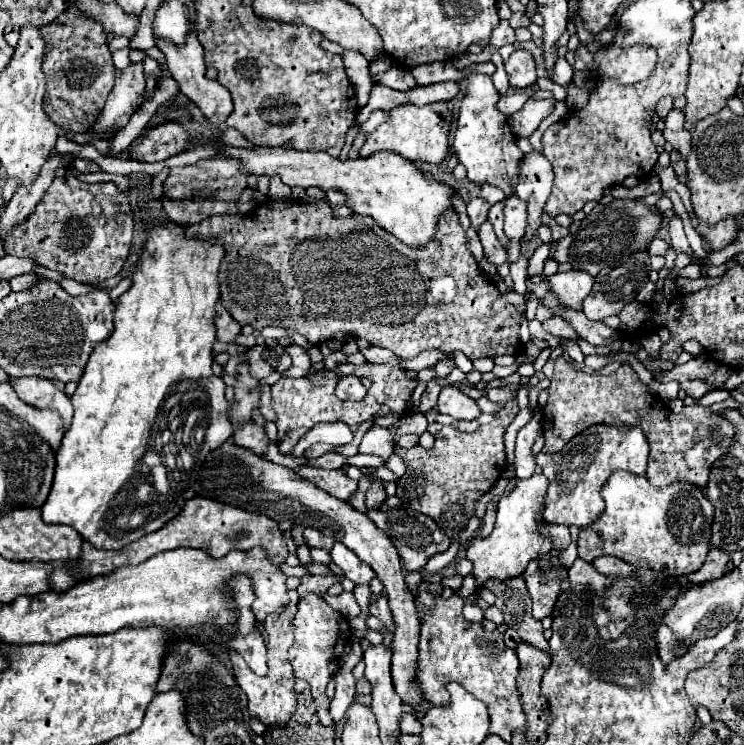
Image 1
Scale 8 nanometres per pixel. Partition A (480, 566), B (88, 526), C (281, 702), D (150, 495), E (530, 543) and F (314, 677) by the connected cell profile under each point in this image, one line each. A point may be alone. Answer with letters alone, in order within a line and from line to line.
A E
B D
C
F

